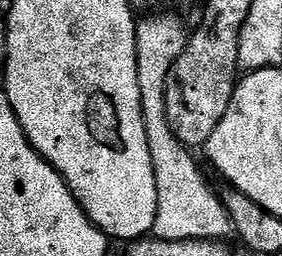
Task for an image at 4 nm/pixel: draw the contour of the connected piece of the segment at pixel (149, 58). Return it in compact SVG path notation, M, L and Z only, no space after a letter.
M146 16L138 20L138 33L136 34L136 70L138 71L138 81L140 82L140 94L142 95L142 113L144 114L144 126L148 134L148 150L152 154L152 166L156 174L156 188L158 190L158 209L156 210L156 222L154 223L153 235L159 240L221 240L234 236L234 227L232 226L232 218L228 214L228 210L222 204L222 197L216 191L210 189L210 184L206 181L204 173L198 169L198 164L194 161L195 153L187 148L185 144L181 144L176 138L174 131L170 129L170 123L166 117L166 87L168 86L168 74L172 70L172 66L176 62L176 58L180 58L180 54L184 54L186 42L188 39L188 28L185 28L180 21L174 16Z

